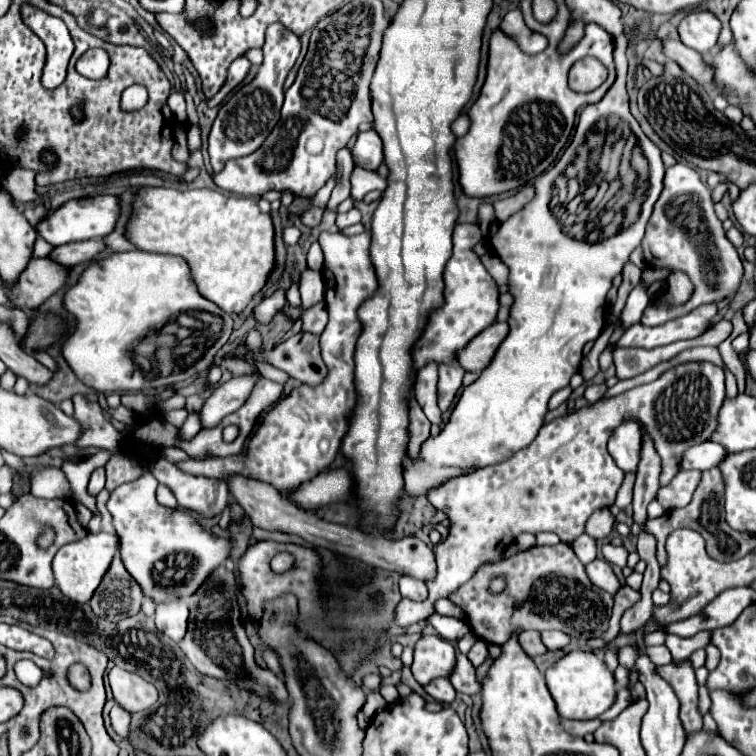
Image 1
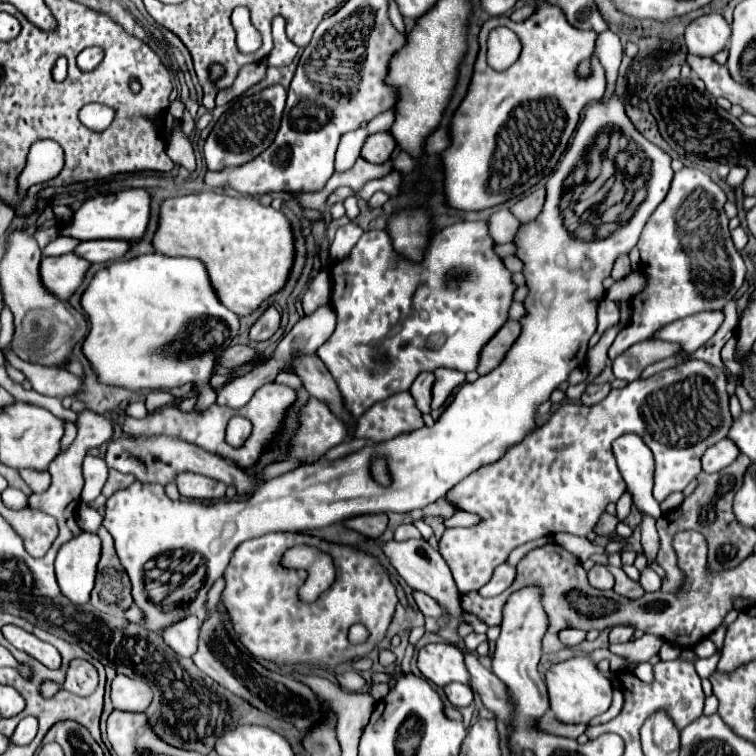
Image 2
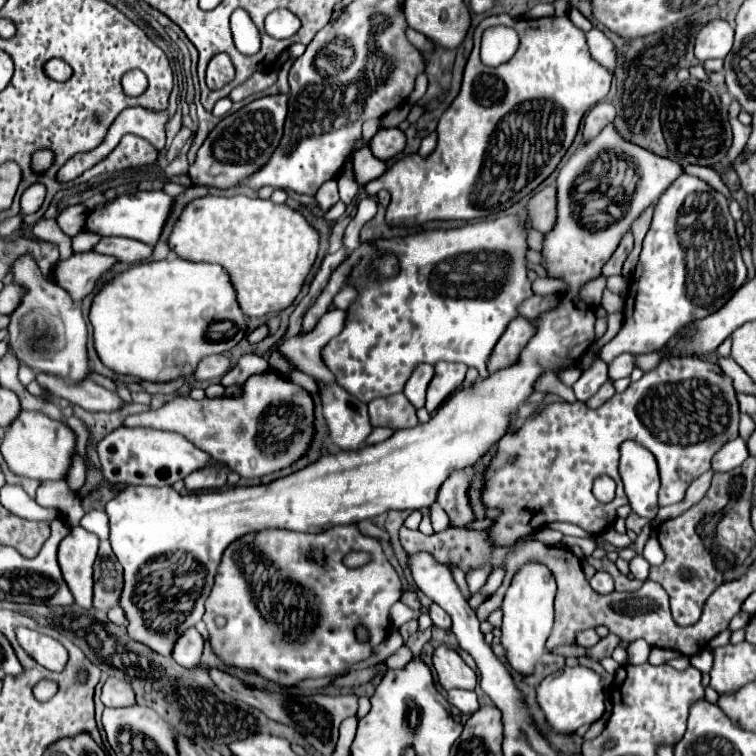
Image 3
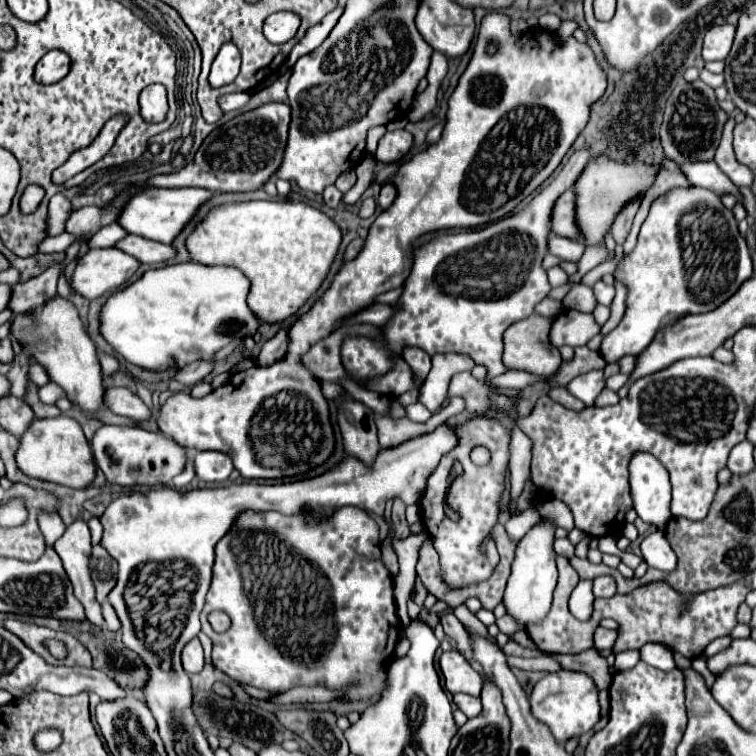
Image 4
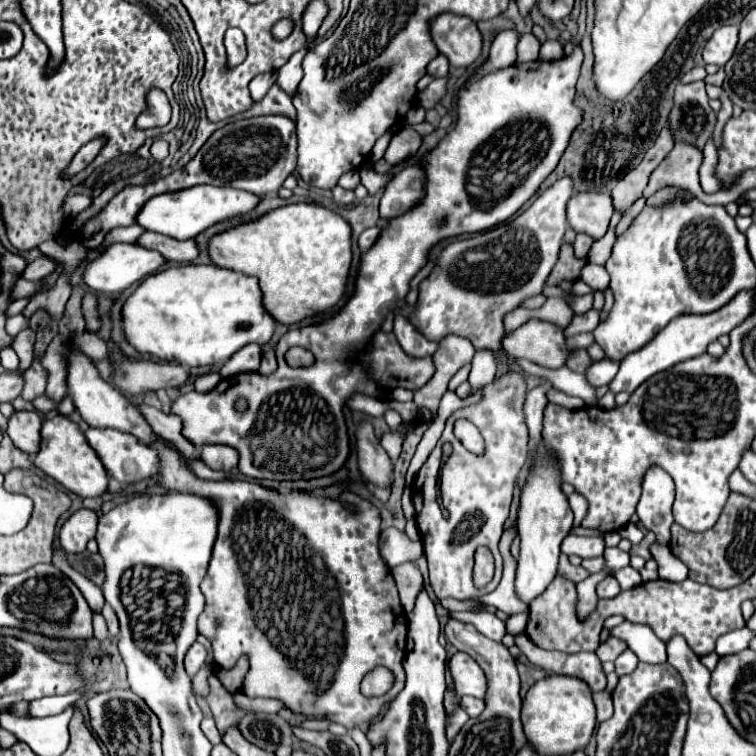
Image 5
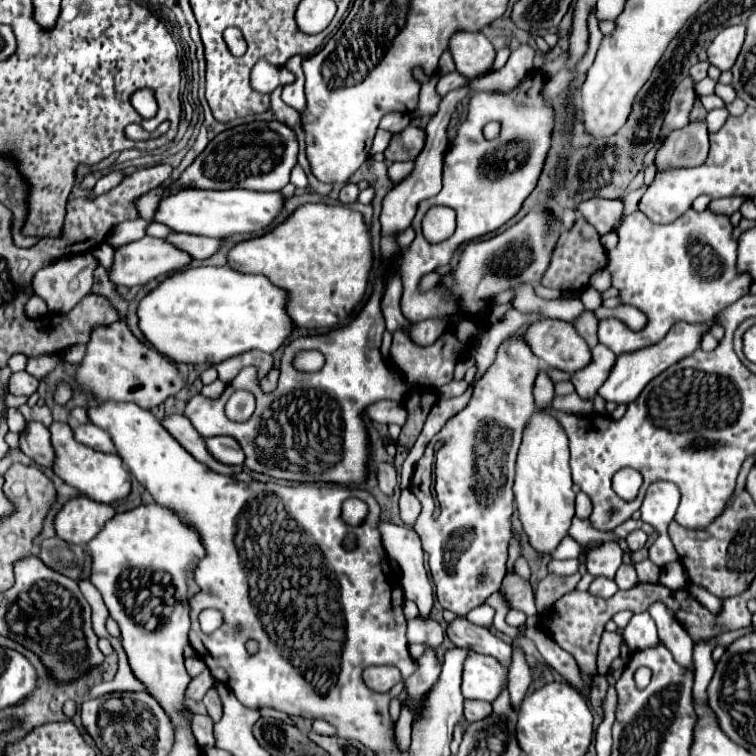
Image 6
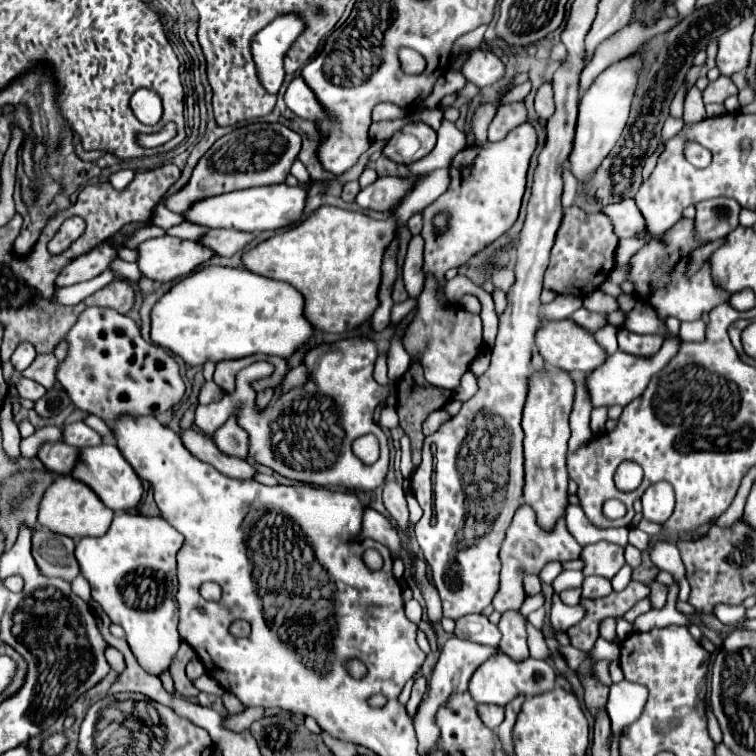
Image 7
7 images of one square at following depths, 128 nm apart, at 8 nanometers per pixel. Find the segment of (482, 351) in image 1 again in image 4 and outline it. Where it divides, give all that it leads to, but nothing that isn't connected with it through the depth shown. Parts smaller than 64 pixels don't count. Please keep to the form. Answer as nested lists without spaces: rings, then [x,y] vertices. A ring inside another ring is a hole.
[[[532,314],[516,324],[512,324],[504,332],[504,364],[516,370],[526,370],[536,376],[550,376],[556,372],[556,368],[562,364],[562,356],[556,346],[548,340],[550,332],[550,318],[544,318],[540,314]]]

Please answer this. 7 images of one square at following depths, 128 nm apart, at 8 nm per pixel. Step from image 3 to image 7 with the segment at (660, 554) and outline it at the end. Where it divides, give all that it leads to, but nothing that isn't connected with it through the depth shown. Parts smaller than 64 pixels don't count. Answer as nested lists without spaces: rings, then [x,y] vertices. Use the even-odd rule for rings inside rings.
[[[672,584],[670,596],[668,596],[668,602],[664,604],[664,608],[638,616],[634,620],[634,632],[650,632],[652,628],[664,628],[670,624],[688,624],[690,620],[686,618],[686,615],[676,610],[676,598],[678,598],[678,586]]]

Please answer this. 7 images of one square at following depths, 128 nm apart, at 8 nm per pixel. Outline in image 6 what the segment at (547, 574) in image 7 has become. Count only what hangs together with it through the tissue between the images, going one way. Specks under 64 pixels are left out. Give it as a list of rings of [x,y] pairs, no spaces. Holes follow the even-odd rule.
[[[552,559],[547,566],[548,572],[560,576],[568,576],[574,574],[579,569],[577,559],[570,560],[555,560]]]

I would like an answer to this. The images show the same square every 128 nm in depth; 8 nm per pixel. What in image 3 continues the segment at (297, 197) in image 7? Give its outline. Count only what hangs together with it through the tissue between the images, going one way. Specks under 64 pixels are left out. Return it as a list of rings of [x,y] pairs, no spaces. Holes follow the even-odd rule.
[[[138,190],[132,194],[122,194],[108,204],[96,206],[86,220],[86,230],[96,232],[100,236],[126,236],[126,238],[134,238],[144,244],[156,246],[156,242],[160,240],[160,234],[168,222],[172,206],[174,206],[174,198],[168,196],[166,192]]]

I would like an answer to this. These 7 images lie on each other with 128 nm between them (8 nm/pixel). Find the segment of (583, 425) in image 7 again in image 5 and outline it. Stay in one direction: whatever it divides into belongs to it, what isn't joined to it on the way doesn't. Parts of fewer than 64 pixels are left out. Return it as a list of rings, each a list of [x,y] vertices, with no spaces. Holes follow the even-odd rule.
[[[602,358],[602,360],[594,360],[586,368],[584,376],[590,386],[598,388],[598,386],[606,386],[616,376],[616,372],[618,372],[618,362],[610,360],[610,358]]]

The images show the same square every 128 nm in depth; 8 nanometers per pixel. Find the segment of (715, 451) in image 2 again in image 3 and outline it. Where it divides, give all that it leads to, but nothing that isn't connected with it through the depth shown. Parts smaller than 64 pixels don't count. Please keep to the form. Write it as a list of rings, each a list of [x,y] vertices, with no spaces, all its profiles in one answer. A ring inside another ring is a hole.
[[[736,438],[728,444],[724,444],[718,454],[712,458],[712,470],[714,472],[730,472],[732,468],[738,468],[748,458],[748,446],[742,438]]]

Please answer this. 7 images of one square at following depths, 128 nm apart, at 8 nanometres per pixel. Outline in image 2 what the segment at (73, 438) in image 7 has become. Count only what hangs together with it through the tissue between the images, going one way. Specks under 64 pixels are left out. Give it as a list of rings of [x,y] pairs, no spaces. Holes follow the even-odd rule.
[[[158,434],[158,436],[118,436],[118,438],[112,438],[106,444],[104,462],[108,464],[110,470],[118,470],[122,474],[132,474],[132,476],[136,476],[138,482],[144,482],[144,484],[166,486],[166,484],[174,482],[176,474],[182,474],[182,472],[204,474],[214,480],[222,480],[228,486],[234,484],[238,494],[250,492],[252,484],[254,484],[254,480],[248,478],[244,474],[244,470],[236,468],[234,464],[226,462],[224,458],[220,458],[212,452],[198,448],[196,444],[188,444],[186,440],[178,440],[174,436],[160,436]]]

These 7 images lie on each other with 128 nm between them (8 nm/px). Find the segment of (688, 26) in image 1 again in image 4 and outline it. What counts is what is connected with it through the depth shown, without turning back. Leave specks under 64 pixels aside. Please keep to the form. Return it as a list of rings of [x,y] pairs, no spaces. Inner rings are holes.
[[[720,24],[720,26],[710,28],[706,32],[706,38],[704,38],[702,58],[706,62],[708,60],[726,60],[730,48],[732,48],[734,32],[736,32],[734,24]]]

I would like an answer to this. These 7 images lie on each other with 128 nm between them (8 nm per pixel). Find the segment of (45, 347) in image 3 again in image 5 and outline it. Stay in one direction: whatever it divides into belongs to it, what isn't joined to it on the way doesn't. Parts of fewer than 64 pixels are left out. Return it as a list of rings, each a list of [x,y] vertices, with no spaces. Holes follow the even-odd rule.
[[[70,350],[68,394],[72,394],[72,400],[80,416],[88,422],[88,426],[106,426],[106,428],[116,428],[120,432],[132,432],[132,436],[138,436],[138,440],[144,440],[144,444],[152,444],[152,448],[160,452],[160,460],[164,460],[164,472],[156,476],[156,482],[160,488],[204,496],[216,506],[218,536],[214,542],[214,552],[212,552],[208,572],[202,580],[202,594],[206,598],[206,606],[198,618],[198,632],[210,640],[216,666],[230,670],[234,668],[236,660],[242,654],[248,654],[250,670],[246,672],[242,680],[244,696],[280,700],[284,708],[296,714],[300,712],[306,718],[326,718],[330,722],[338,722],[346,726],[348,732],[362,724],[366,726],[372,724],[380,716],[384,706],[392,702],[398,696],[398,692],[404,688],[402,662],[406,654],[406,632],[408,632],[406,616],[400,616],[404,614],[404,608],[398,600],[398,590],[396,590],[392,572],[384,564],[380,550],[378,550],[378,540],[380,540],[378,508],[372,502],[348,490],[342,492],[334,500],[334,498],[314,496],[312,492],[302,492],[302,490],[280,494],[276,490],[258,486],[254,482],[240,482],[240,480],[212,482],[212,480],[198,478],[190,470],[190,464],[186,462],[186,458],[176,448],[170,448],[162,436],[156,436],[156,432],[152,432],[152,426],[144,420],[144,416],[140,416],[140,410],[136,408],[136,404],[132,404],[132,400],[128,400],[114,386],[102,380],[92,360],[76,350]],[[252,496],[256,496],[256,500],[272,500],[272,508],[276,508],[276,512],[264,506],[262,502],[256,502],[254,506],[246,508],[244,514],[238,516],[238,522],[232,530],[232,520],[236,520],[236,512],[240,512],[244,504],[252,504]],[[342,500],[352,500],[358,506],[358,514],[346,512],[342,506]],[[228,532],[232,532],[234,552],[232,552],[232,544],[228,544]],[[374,666],[388,666],[396,674],[394,688],[390,690],[390,694],[384,694],[382,698],[366,698],[360,692],[360,682],[364,674],[370,672]],[[314,684],[316,688],[324,688],[324,698],[314,694]]]

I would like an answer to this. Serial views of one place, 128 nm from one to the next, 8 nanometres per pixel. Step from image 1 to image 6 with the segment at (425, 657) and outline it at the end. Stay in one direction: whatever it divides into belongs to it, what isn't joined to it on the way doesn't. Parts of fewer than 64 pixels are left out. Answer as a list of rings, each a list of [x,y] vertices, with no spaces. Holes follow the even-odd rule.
[[[476,652],[464,664],[462,694],[468,700],[492,702],[508,684],[508,670],[492,656],[480,656]]]

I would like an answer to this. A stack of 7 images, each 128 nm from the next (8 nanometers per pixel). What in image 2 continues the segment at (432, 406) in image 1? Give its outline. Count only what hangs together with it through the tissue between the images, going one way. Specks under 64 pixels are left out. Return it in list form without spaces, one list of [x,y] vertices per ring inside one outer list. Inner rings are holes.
[[[424,372],[420,374],[412,388],[410,388],[410,394],[412,398],[416,400],[416,406],[420,408],[420,412],[430,412],[430,400],[432,400],[432,384],[434,384],[434,374],[432,372]]]

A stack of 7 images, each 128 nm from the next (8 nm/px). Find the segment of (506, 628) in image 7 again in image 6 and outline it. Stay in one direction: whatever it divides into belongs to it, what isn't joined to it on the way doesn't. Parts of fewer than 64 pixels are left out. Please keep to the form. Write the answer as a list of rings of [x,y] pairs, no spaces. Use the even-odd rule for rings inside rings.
[[[512,646],[512,660],[510,660],[510,684],[508,692],[512,698],[512,706],[518,710],[518,704],[524,700],[528,686],[530,686],[530,666],[524,658],[524,650],[520,646]]]

